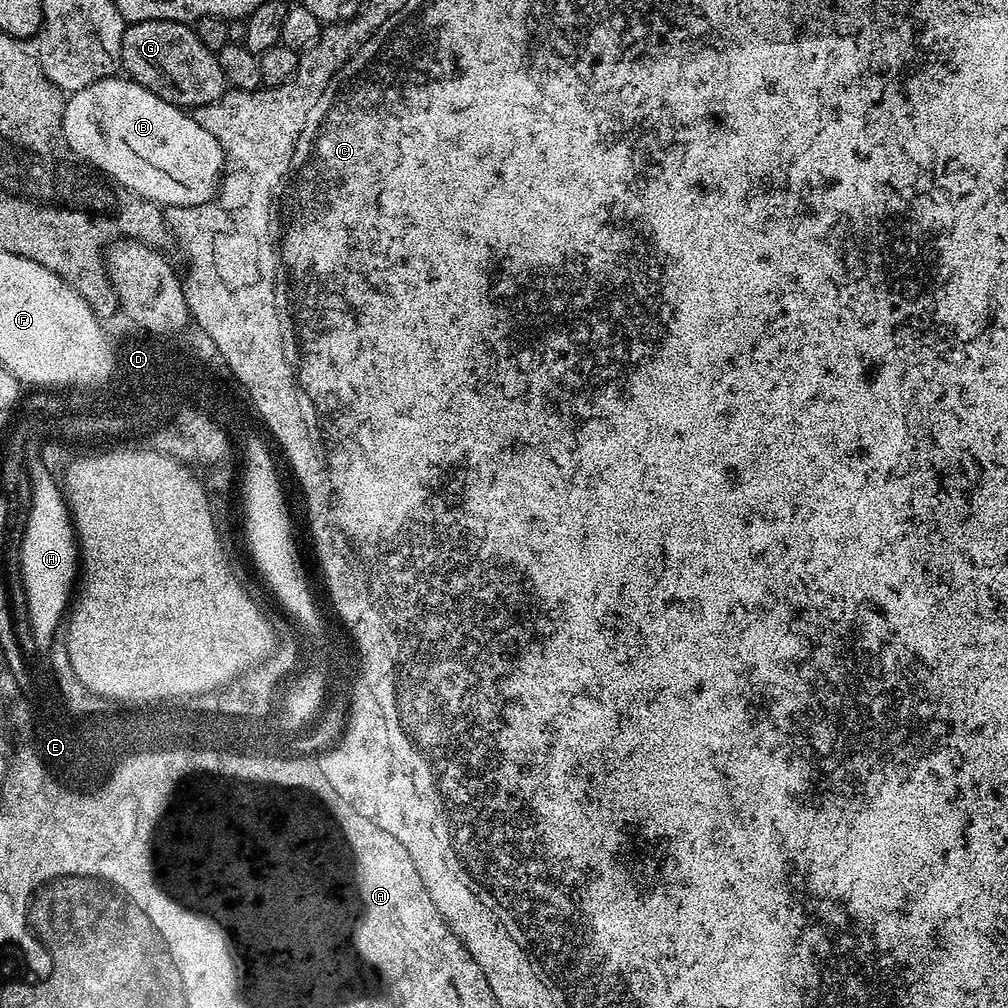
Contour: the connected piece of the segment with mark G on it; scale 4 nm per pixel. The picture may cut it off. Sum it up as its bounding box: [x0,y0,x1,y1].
[120,20,226,110]

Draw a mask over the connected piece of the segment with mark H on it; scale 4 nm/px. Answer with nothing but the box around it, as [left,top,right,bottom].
[20,459,81,653]

